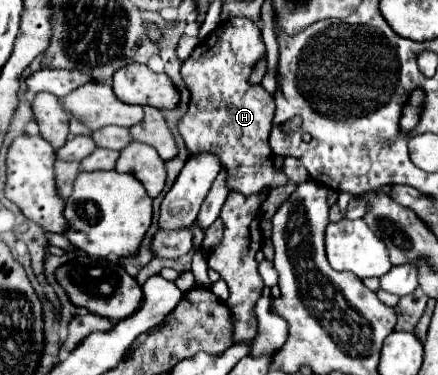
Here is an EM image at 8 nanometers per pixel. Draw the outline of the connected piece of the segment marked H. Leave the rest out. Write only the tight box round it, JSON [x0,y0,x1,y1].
[177,18,287,196]

